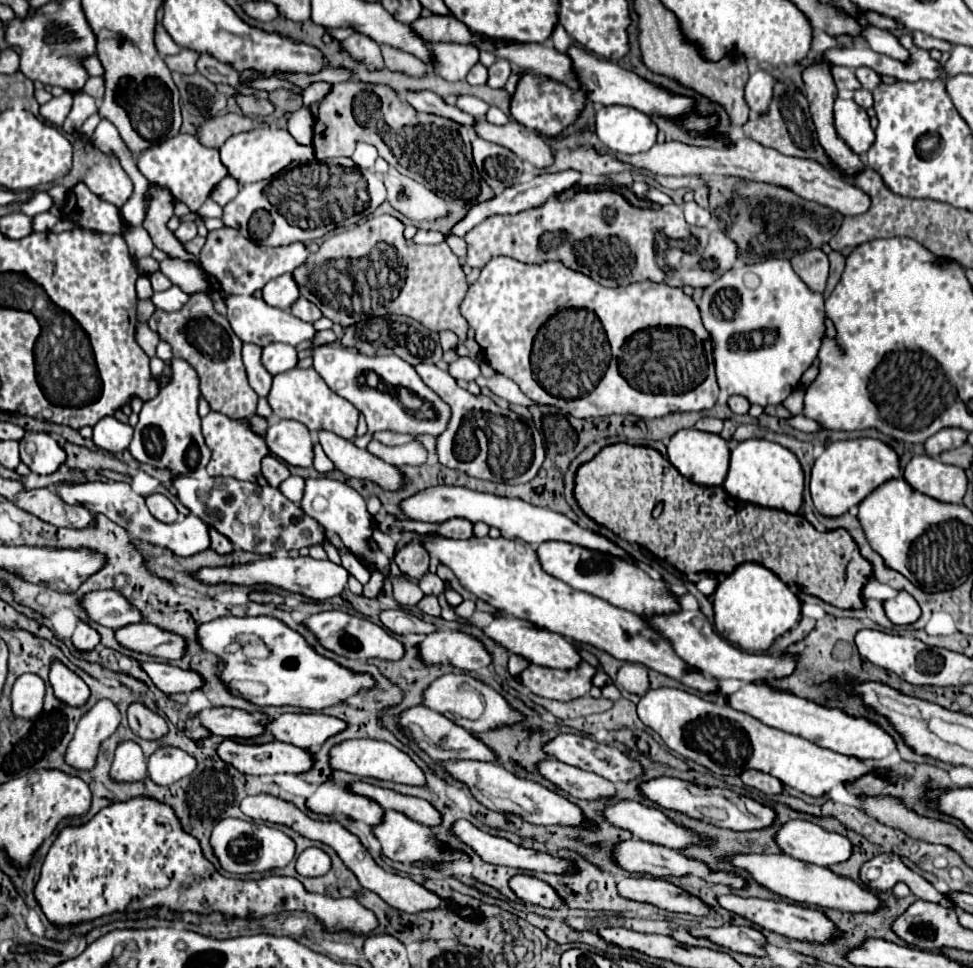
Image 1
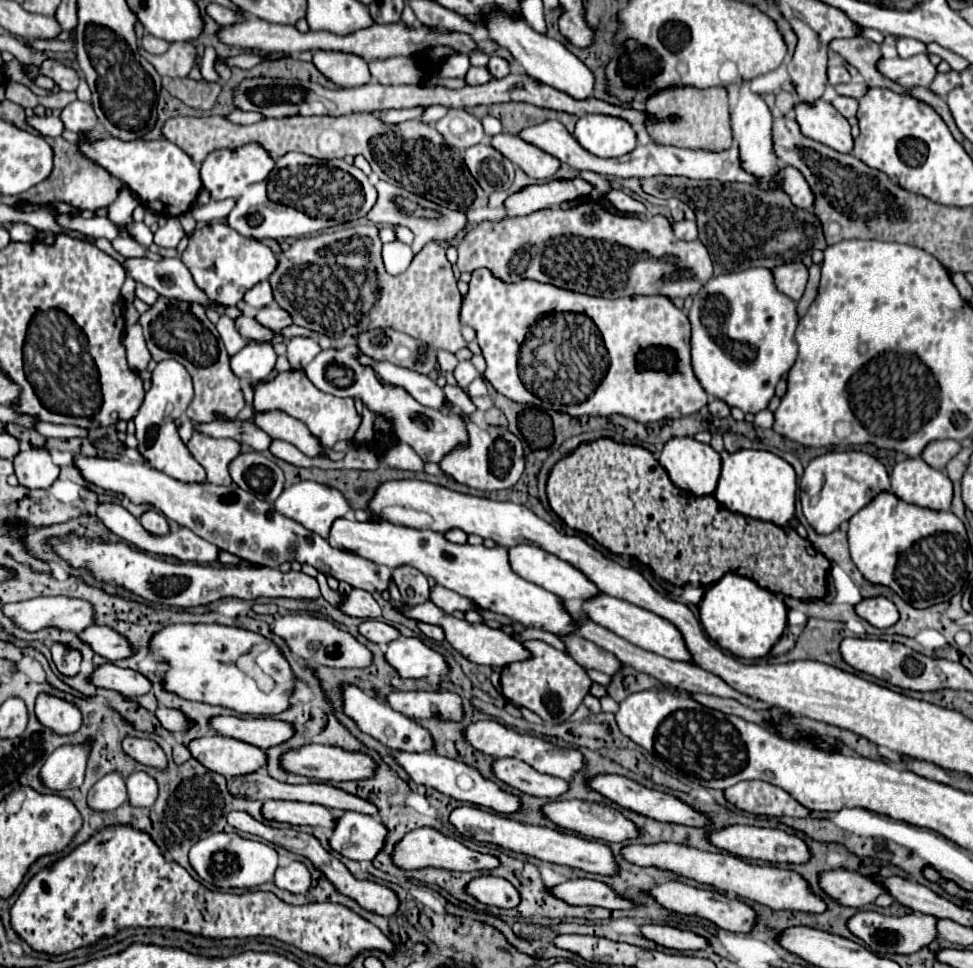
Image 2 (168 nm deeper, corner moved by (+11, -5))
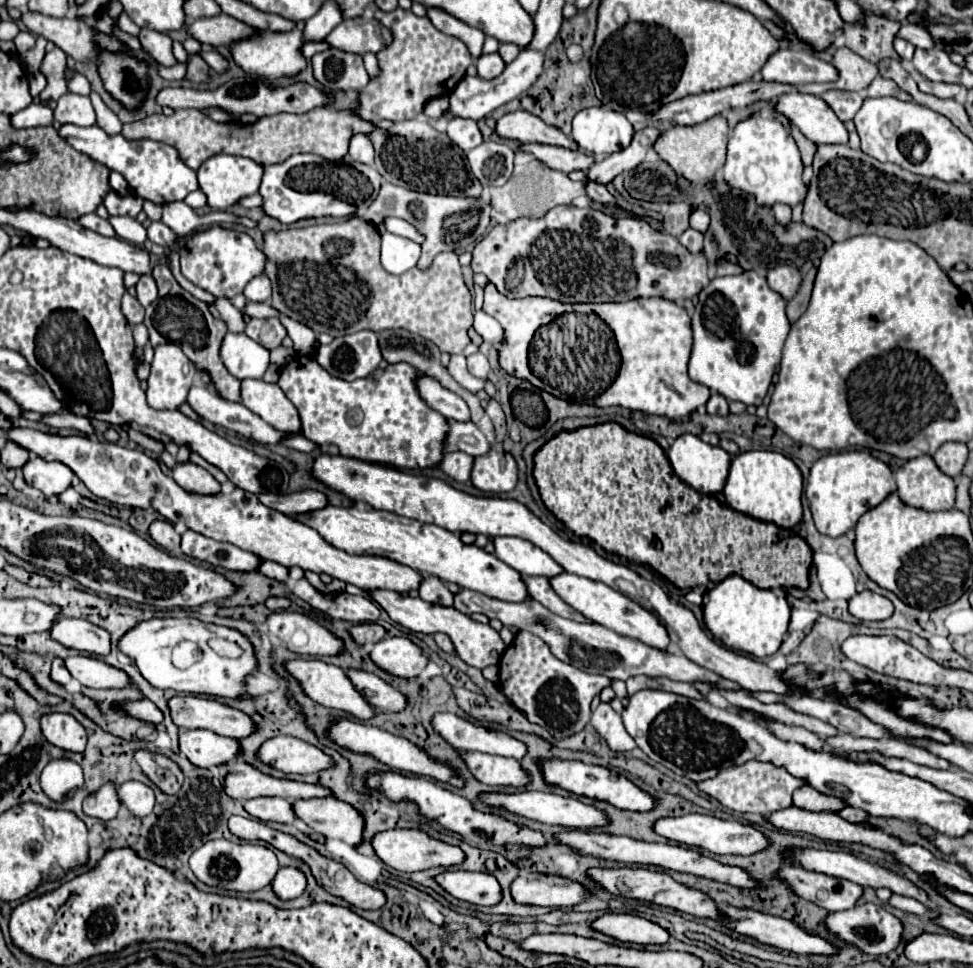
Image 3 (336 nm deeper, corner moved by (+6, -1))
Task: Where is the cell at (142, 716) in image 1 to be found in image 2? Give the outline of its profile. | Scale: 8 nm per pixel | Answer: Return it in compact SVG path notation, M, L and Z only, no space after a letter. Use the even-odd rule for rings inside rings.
M126 736L122 740L122 746L124 746L124 752L128 756L132 756L134 760L142 762L144 766L154 766L154 768L160 768L164 770L166 768L166 754L162 752L162 748L154 742L154 740L148 740L148 738L136 738L136 736Z

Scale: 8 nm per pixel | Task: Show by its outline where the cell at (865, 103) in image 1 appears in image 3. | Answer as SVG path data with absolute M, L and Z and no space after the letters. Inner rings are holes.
M827 90L823 96L825 104L837 114L841 122L853 120L857 110L863 104L863 94L859 92L843 92L843 90Z

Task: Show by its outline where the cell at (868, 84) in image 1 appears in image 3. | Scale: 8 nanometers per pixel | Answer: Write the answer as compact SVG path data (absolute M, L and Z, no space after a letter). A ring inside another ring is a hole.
M779 48L761 68L761 76L765 82L787 82L799 86L807 82L831 82L837 78L837 70L805 50Z

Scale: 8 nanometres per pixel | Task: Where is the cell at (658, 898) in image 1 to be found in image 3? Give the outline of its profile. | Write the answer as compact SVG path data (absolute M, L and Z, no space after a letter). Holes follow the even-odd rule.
M519 872L511 882L511 896L517 904L571 908L581 902L581 894L589 896L581 884L553 874Z

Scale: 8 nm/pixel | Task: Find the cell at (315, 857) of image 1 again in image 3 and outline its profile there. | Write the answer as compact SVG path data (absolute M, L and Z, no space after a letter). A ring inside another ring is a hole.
M279 868L279 872L273 878L273 892L281 900L291 900L303 894L305 890L305 876L297 868Z

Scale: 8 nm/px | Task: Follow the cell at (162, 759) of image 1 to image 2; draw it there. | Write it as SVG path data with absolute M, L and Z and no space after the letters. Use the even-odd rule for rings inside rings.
M144 770L132 772L126 778L126 786L128 786L128 802L132 802L134 806L150 808L158 796L156 780L148 776Z

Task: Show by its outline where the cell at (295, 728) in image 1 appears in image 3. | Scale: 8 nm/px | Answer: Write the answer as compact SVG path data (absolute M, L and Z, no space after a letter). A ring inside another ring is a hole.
M173 696L167 700L171 720L177 728L203 728L221 736L241 740L253 734L253 720L221 702L199 696Z

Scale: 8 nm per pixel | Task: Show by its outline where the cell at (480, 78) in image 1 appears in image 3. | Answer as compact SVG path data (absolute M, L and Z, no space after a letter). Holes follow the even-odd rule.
M483 54L479 60L477 60L477 70L479 70L479 76L481 78L495 78L499 76L503 70L505 70L505 62L499 54Z

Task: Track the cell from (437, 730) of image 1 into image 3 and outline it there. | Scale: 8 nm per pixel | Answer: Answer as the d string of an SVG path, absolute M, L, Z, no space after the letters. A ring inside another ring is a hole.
M295 658L295 660L287 660L285 662L287 672L301 684L305 696L309 696L311 700L329 706L329 708L337 708L343 710L359 720L369 720L373 716L371 706L361 698L361 694L357 694L357 690L353 690L353 684L349 682L349 678L345 678L345 670L339 666L331 666L319 660L303 660L303 658Z

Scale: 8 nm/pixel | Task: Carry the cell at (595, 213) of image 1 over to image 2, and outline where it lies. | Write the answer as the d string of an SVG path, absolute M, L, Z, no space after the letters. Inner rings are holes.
M580 202L572 208L544 208L528 216L506 218L500 222L480 222L458 244L456 264L460 272L474 272L476 268L484 266L506 282L532 278L538 282L550 282L566 290L602 298L620 298L634 294L662 294L666 298L686 298L694 296L712 278L714 272L712 258L706 246L700 240L678 240L672 232L670 222L664 216L658 214L646 220L616 216L598 202ZM514 258L520 258L518 266L514 266Z

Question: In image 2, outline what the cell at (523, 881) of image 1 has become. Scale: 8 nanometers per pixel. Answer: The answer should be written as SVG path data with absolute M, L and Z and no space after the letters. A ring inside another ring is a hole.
M496 876L474 878L466 886L466 892L474 896L478 902L498 906L498 908L516 908L520 904L518 890L508 880Z

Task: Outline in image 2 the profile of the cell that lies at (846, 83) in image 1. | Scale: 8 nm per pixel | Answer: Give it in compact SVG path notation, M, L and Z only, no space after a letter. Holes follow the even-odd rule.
M848 82L848 84L836 84L834 90L840 94L840 96L852 96L852 98L860 98L866 94L868 86L862 84L862 82Z

